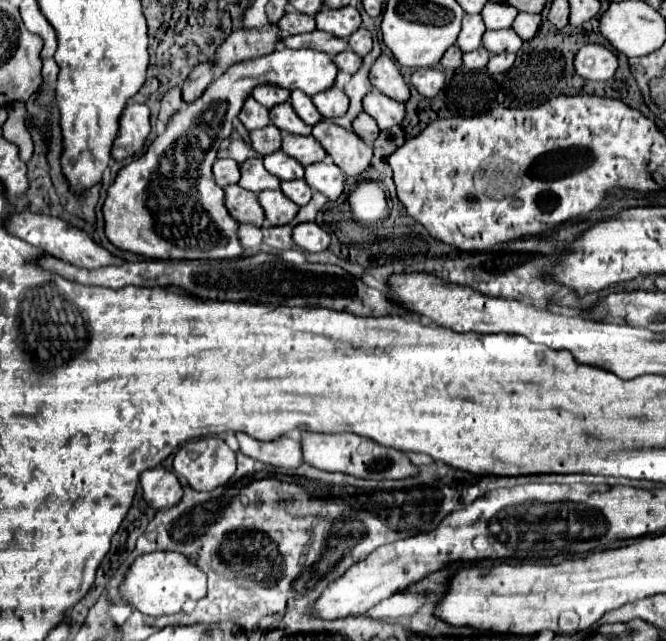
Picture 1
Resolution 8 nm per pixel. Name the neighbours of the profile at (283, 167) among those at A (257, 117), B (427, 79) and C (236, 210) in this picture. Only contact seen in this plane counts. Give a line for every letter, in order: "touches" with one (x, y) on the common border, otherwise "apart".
A: apart
B: apart
C: apart

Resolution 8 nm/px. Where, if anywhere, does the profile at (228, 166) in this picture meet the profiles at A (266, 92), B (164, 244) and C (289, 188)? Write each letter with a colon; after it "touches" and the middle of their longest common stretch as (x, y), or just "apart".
A: apart
B: touches (213, 175)
C: apart

